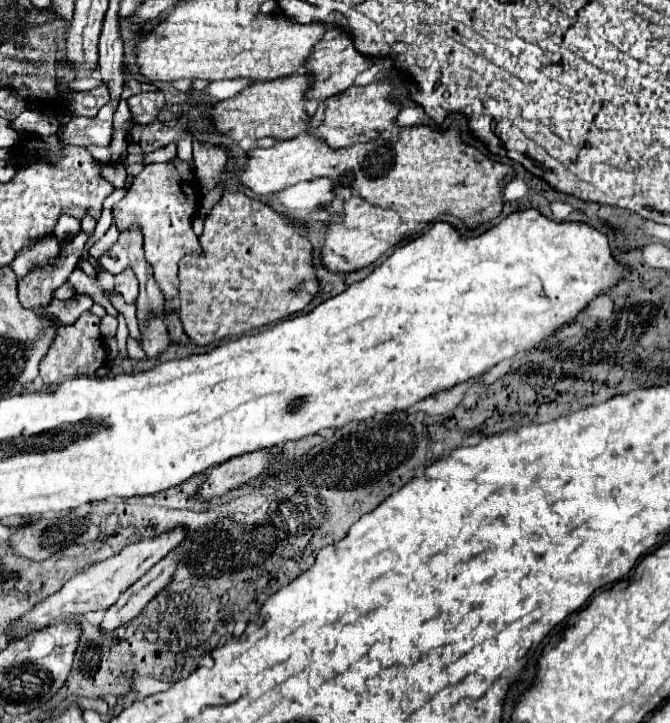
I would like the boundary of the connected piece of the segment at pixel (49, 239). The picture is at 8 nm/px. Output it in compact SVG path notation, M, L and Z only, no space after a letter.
M48 234L48 236L38 238L36 242L28 244L26 248L22 248L16 254L16 260L10 266L14 268L16 276L22 278L22 276L28 274L28 270L32 266L40 266L40 264L52 262L56 256L58 256L58 240L56 240L54 234Z

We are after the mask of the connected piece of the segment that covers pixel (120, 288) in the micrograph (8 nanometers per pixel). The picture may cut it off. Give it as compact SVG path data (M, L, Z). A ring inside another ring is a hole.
M126 268L124 272L114 276L114 282L116 282L116 292L122 294L128 304L134 304L138 298L138 280L136 280L134 272L130 268Z

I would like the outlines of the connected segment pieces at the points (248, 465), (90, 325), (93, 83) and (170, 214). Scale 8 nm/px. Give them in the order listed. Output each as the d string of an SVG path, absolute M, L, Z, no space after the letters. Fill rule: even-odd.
M248 452L248 456L236 456L212 470L208 470L206 482L200 486L202 498L222 496L228 492L228 488L236 488L236 484L244 484L252 478L256 478L268 464L270 458L278 456L278 452Z
M84 312L80 320L76 320L76 324L68 326L68 328L60 328L52 350L48 350L48 356L44 356L44 360L40 362L40 376L44 380L44 384L52 386L54 382L62 380L62 378L76 378L76 376L92 376L100 366L106 364L106 350L104 350L104 342L100 338L100 318Z
M91 77L91 78L71 81L68 84L68 87L71 90L73 90L74 92L79 92L79 91L90 90L90 89L95 88L96 86L100 86L100 85L105 85L105 84L104 84L104 82L102 82L102 80Z
M174 158L164 164L146 166L134 180L128 194L112 208L114 222L120 232L128 230L132 224L142 226L144 234L144 252L148 262L154 268L154 278L162 288L162 294L168 302L176 302L176 276L180 256L194 254L200 256L198 236L192 230L192 216L198 208L198 188L194 180L194 172L186 162Z

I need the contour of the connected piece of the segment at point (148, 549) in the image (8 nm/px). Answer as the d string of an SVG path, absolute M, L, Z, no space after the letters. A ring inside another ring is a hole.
M176 528L164 536L156 536L156 538L144 538L136 544L130 544L126 546L120 554L104 560L104 562L98 562L94 564L90 570L74 576L72 580L68 580L68 584L64 584L64 588L56 594L52 594L52 598L44 600L44 604L36 604L36 608L24 616L22 622L16 624L18 628L18 636L22 634L28 634L28 632L34 632L38 628L44 628L52 622L58 622L62 616L66 614L72 614L72 612L78 612L78 614L85 614L87 620L96 627L99 627L106 610L114 604L114 600L124 592L128 590L138 578L142 578L156 562L160 562L170 550L174 550L174 546L184 540L186 536L186 530L184 528Z

